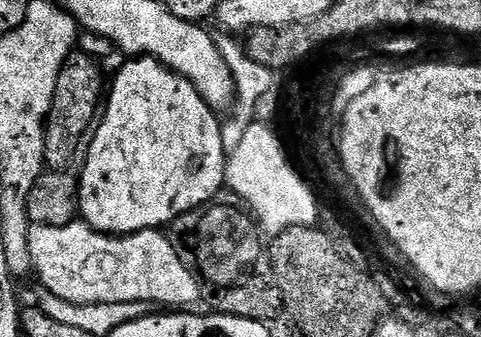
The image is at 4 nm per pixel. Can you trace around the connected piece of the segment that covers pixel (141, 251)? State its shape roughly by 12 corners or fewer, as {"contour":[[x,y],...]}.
{"contour":[[30,226],[40,288],[66,302],[188,310],[197,273],[151,228]]}

